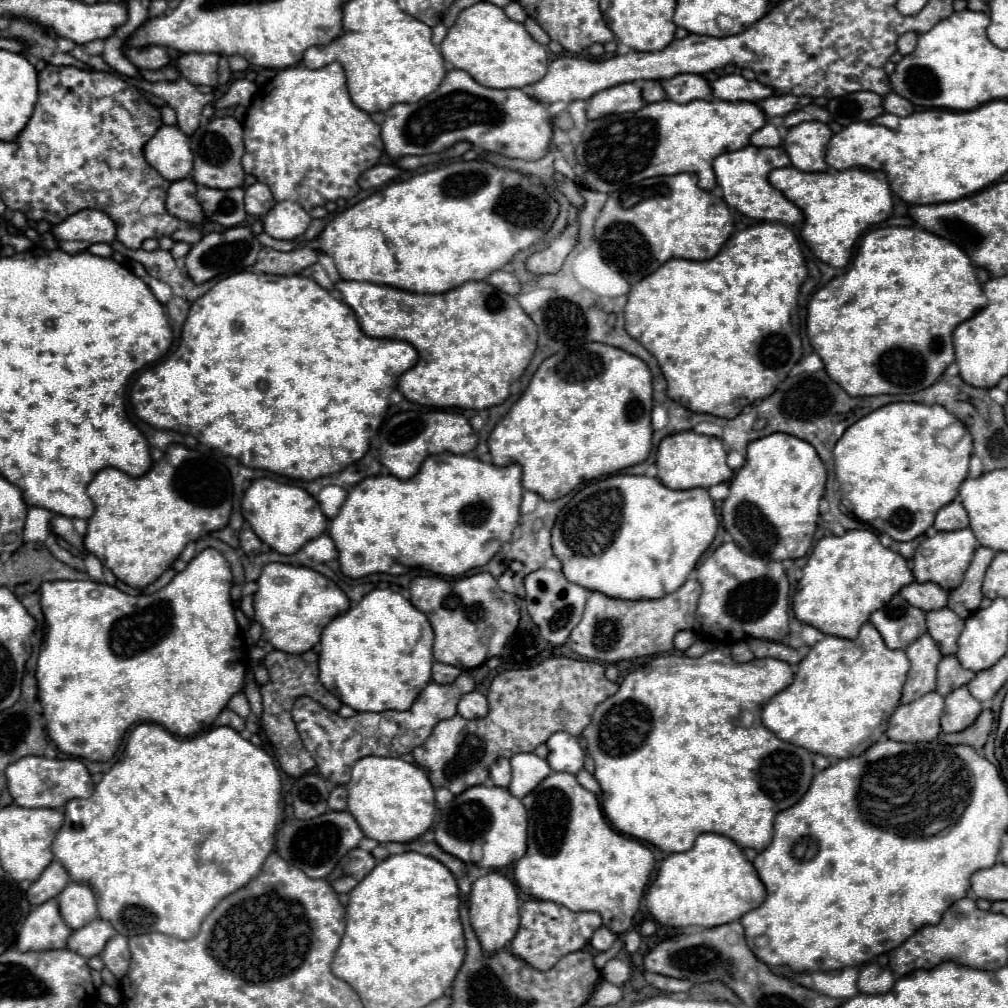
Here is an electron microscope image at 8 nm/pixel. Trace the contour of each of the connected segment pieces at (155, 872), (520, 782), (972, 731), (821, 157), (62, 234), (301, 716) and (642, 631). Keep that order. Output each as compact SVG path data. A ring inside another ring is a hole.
M139 724L127 738L125 752L121 760L113 764L113 768L103 776L103 780L95 786L95 792L85 800L71 800L65 806L65 822L53 840L53 856L57 862L63 864L69 878L77 884L87 884L93 888L97 902L99 902L99 918L109 922L117 934L123 936L137 936L149 932L163 932L167 936L187 940L193 938L205 916L229 894L243 888L251 878L257 876L265 858L275 848L275 830L279 818L283 816L281 804L281 776L273 762L273 758L253 746L249 740L241 738L233 728L219 726L205 734L197 734L193 738L179 738L161 728L159 724Z
M515 754L511 758L511 770L513 780L507 790L519 800L525 798L541 780L545 780L545 776L551 774L549 764L537 754Z
M985 710L967 730L957 732L957 734L941 734L937 740L941 744L965 744L973 750L981 750L983 744L987 742L991 728L993 728L993 714L989 710Z
M801 122L789 128L783 148L787 150L791 164L803 172L827 172L825 144L831 140L833 132L823 122Z
M81 210L53 228L53 236L59 242L59 248L69 254L85 252L97 242L111 244L115 234L117 228L113 220L101 210Z
M461 672L461 676L453 684L437 684L429 682L427 688L417 696L415 704L405 710L387 710L387 712L357 712L351 718L341 718L335 712L329 712L319 702L303 696L293 706L293 720L297 724L297 732L307 748L307 752L317 762L317 770L323 778L331 780L333 784L347 784L349 772L353 764L359 758L365 756L401 756L411 752L413 748L421 746L429 734L433 732L435 724L447 718L453 718L457 714L457 702L463 694L471 692L475 688L473 678L467 672ZM455 692L455 700L453 700ZM369 730L369 734L365 734Z
M687 580L677 592L659 600L631 602L591 592L587 598L583 620L569 636L569 646L579 656L603 664L671 652L675 634L693 628L699 596L701 596L701 586L697 580Z

